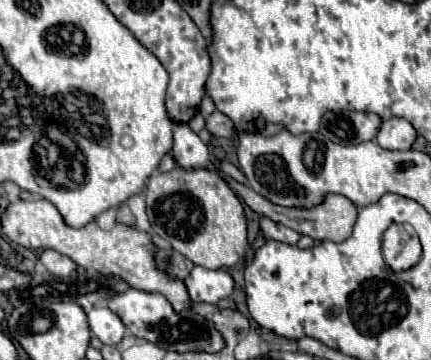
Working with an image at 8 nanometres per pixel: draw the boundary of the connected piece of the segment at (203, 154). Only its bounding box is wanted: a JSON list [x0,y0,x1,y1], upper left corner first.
[173,123,215,169]

